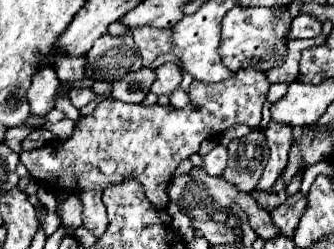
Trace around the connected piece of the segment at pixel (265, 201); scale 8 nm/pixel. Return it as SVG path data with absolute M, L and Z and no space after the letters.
M277 180L269 192L251 192L251 194L257 200L259 208L277 208L287 198L285 196L285 184L281 180Z

